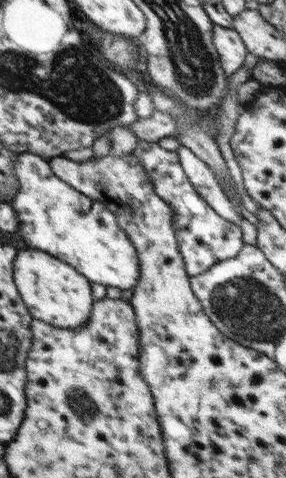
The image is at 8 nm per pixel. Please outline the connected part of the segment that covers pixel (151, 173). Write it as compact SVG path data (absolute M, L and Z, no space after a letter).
M144 140L138 141L133 152L136 160L144 164L144 172L152 182L154 192L173 213L171 228L174 230L187 276L202 275L214 267L214 264L235 258L245 244L240 225L221 218L200 196L186 176L178 152L168 151L156 142Z

